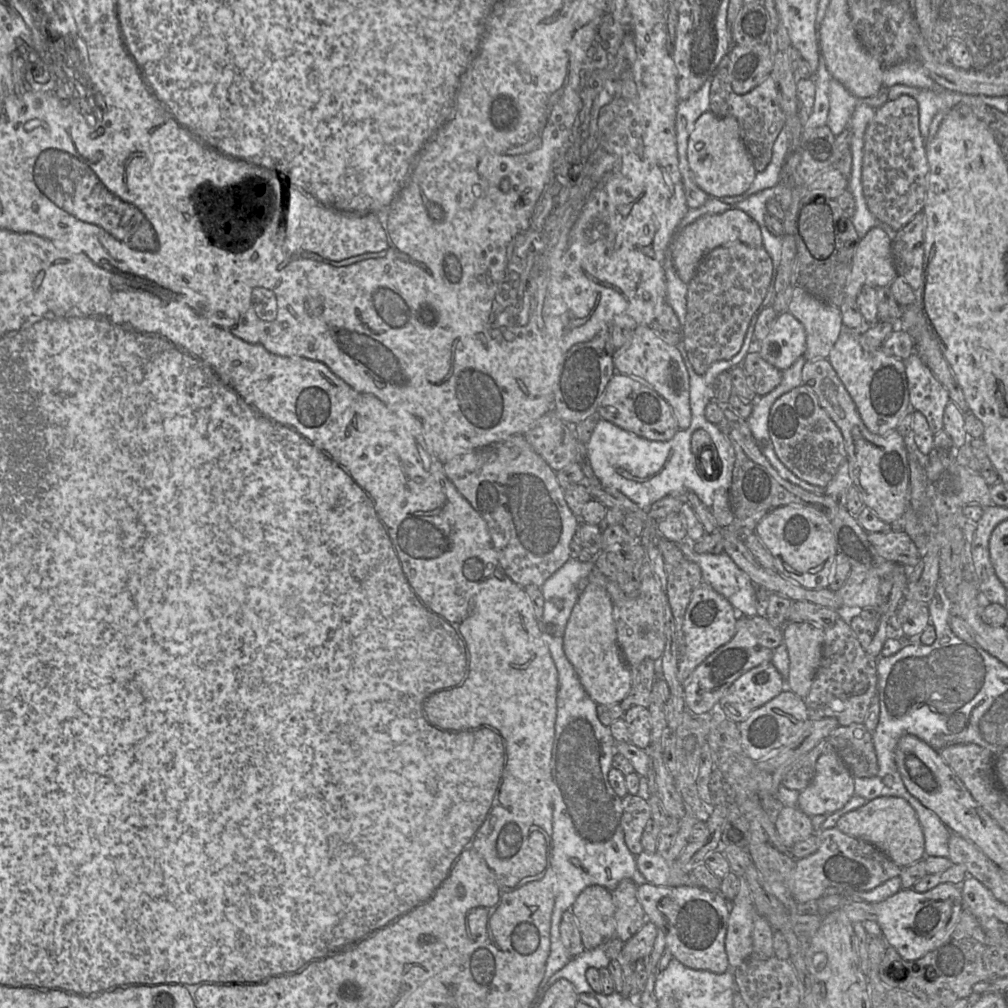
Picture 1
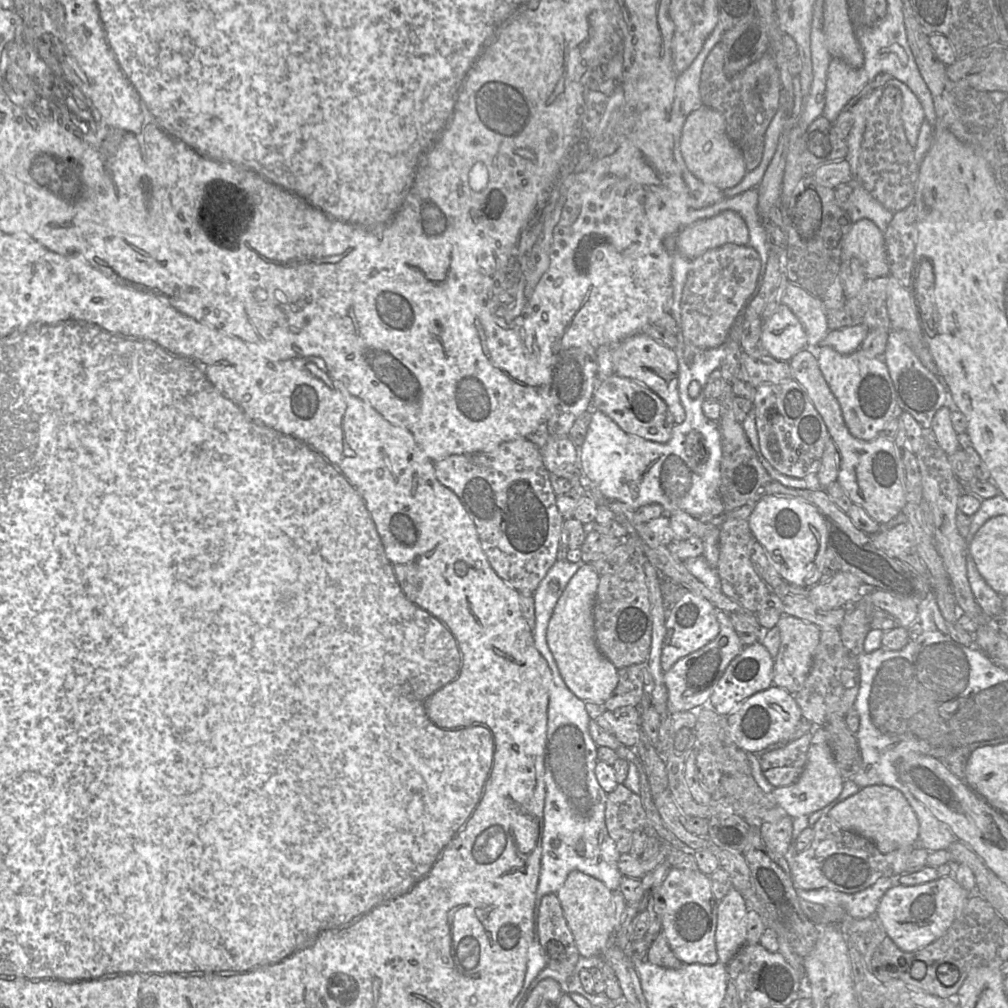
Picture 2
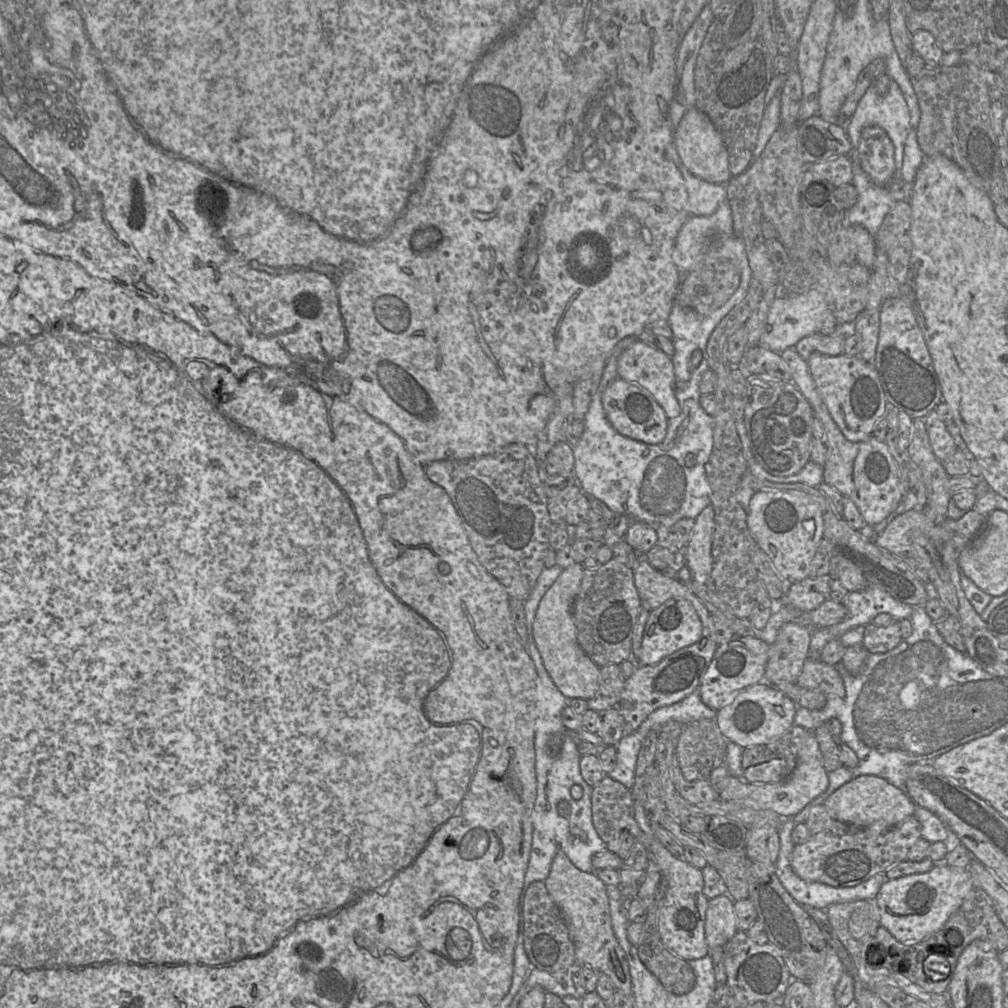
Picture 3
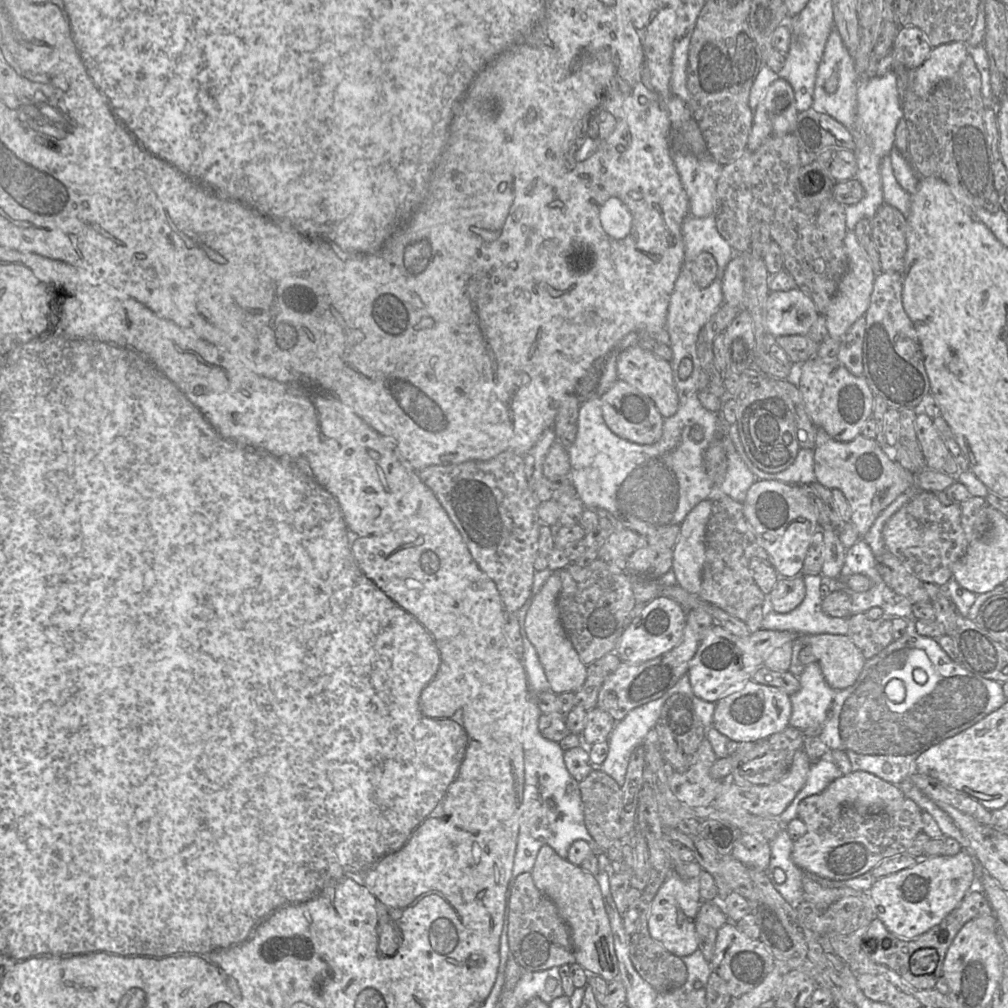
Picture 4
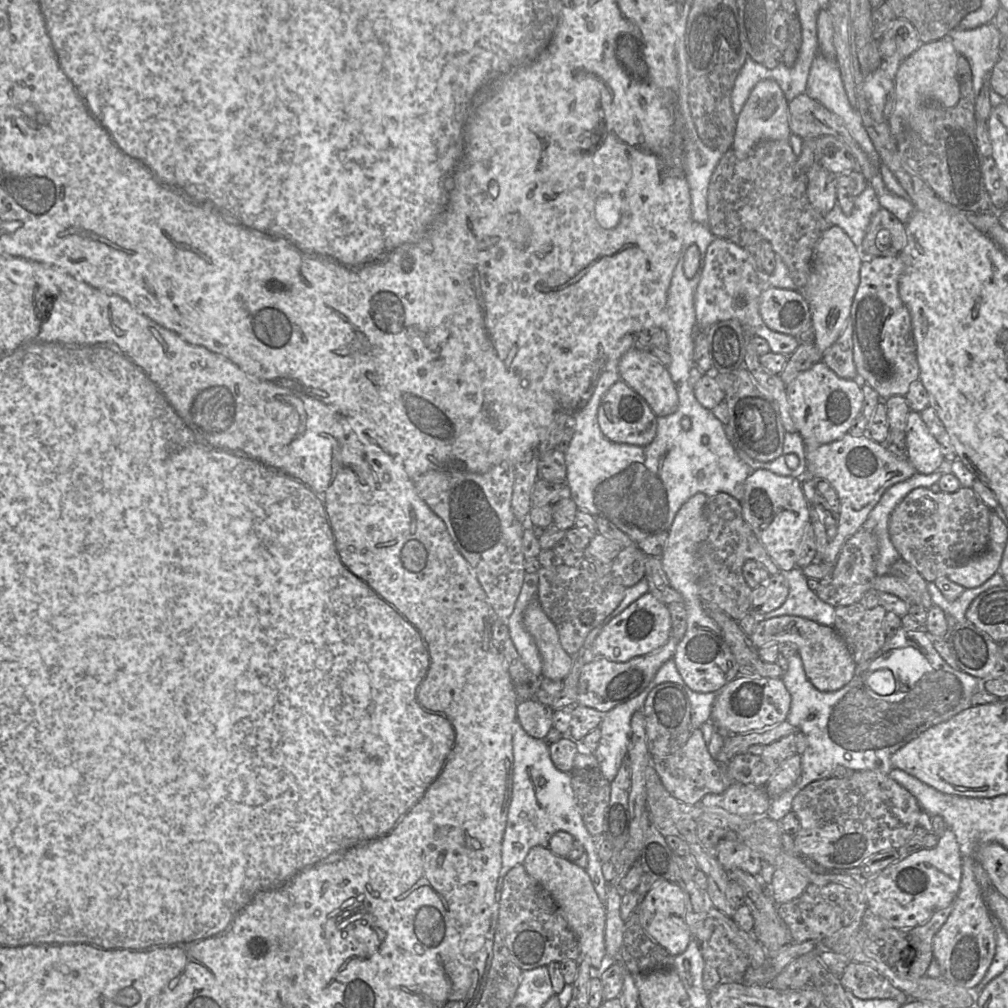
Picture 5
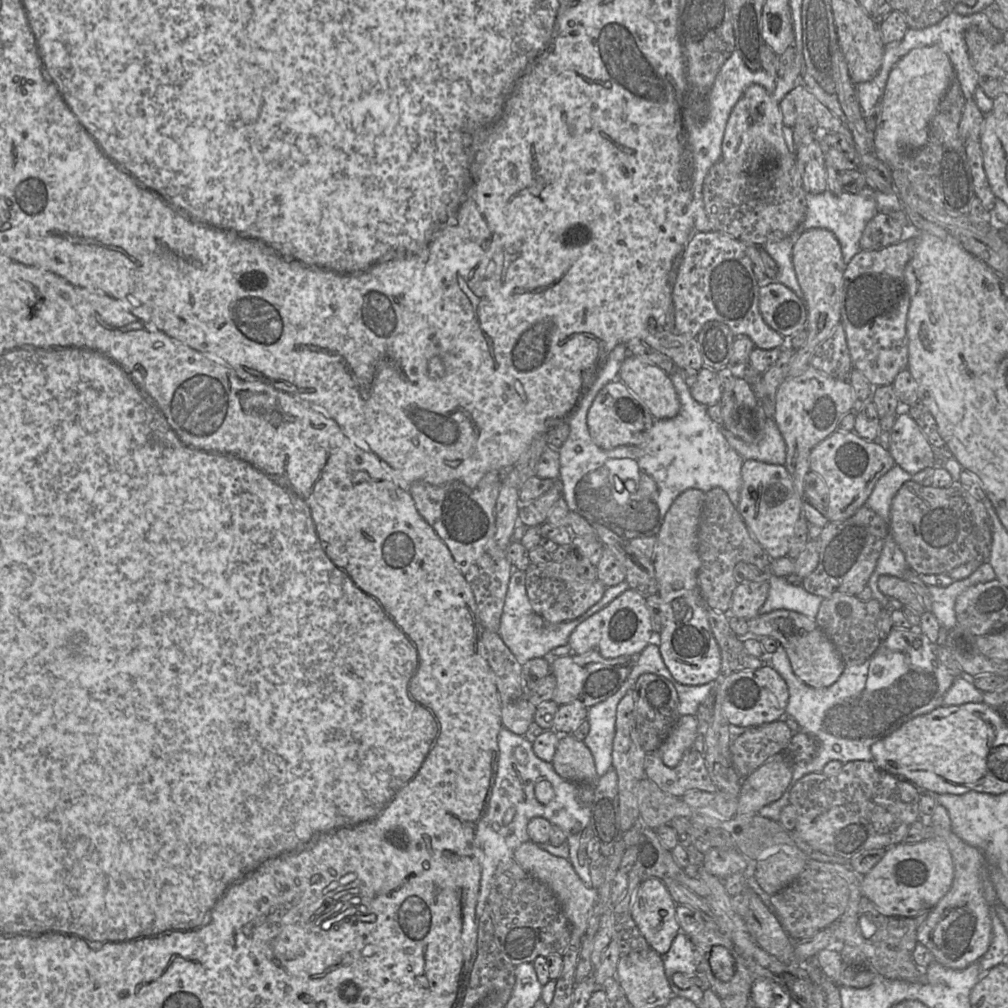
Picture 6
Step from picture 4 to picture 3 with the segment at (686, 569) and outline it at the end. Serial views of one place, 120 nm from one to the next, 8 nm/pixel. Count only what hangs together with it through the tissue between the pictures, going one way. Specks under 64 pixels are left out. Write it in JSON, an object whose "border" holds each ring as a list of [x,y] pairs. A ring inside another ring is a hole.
{"border":[[[707,506],[695,518],[695,523],[686,544],[686,567],[691,581],[705,585],[713,567],[712,539],[714,531],[714,510]]]}

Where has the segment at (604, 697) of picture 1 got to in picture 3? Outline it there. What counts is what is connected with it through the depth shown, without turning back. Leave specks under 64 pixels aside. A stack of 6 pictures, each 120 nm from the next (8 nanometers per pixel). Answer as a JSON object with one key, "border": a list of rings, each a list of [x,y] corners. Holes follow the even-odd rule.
{"border":[[[582,563],[563,569],[539,602],[533,623],[533,638],[543,665],[560,692],[568,699],[592,698],[599,687],[600,667],[581,649],[577,641],[572,606],[584,573]]]}

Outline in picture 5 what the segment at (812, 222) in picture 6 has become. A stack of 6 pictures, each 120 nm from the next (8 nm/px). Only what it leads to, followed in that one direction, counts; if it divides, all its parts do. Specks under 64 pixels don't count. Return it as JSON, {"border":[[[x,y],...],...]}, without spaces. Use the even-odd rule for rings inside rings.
{"border":[[[867,185],[863,192],[854,198],[850,214],[845,214],[836,205],[825,215],[825,225],[838,226],[845,231],[854,245],[861,252],[862,241],[868,230],[872,216],[880,208],[878,198],[871,185]]]}

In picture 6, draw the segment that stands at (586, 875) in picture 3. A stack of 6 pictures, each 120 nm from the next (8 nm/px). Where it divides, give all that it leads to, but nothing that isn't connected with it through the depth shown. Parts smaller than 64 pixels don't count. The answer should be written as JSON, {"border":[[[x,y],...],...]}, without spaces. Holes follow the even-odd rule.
{"border":[[[528,841],[517,847],[513,859],[531,876],[545,884],[560,903],[569,921],[572,931],[577,931],[579,938],[585,934],[588,921],[594,913],[597,904],[597,892],[588,887],[578,876],[568,859],[556,857],[543,850],[538,844]]]}

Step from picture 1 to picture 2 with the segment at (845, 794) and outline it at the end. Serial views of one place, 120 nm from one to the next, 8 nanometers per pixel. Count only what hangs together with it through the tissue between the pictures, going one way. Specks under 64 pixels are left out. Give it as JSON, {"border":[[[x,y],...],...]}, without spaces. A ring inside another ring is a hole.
{"border":[[[816,726],[808,749],[807,762],[799,779],[790,786],[774,788],[771,795],[784,809],[786,815],[792,818],[809,816],[838,798],[843,789],[844,781],[835,764],[834,755],[828,742],[828,732],[824,727]]]}

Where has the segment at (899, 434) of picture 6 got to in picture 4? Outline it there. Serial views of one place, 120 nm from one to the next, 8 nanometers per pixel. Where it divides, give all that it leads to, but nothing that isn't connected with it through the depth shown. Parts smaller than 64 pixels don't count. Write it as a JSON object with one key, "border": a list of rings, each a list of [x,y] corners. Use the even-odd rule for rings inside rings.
{"border":[[[918,413],[915,419],[915,429],[926,467],[942,472],[945,461],[951,454],[934,426],[932,418],[926,413]]]}

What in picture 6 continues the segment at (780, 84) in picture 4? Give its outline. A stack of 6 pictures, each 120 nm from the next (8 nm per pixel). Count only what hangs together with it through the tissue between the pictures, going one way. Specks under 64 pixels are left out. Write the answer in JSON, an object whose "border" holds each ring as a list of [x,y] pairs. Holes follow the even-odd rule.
{"border":[[[762,86],[746,88],[733,107],[724,131],[721,159],[731,172],[756,172],[767,160],[789,155],[784,139],[783,115],[777,102]]]}

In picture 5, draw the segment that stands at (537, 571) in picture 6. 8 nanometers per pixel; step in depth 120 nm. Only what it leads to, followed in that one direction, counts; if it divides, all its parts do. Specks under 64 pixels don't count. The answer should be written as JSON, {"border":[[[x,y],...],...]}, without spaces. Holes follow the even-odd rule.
{"border":[[[586,554],[582,562],[576,566],[562,564],[557,567],[541,567],[537,574],[536,597],[546,615],[555,624],[561,646],[571,656],[580,652],[586,637],[593,629],[601,627],[610,619],[609,616],[619,606],[627,589],[613,576],[612,562],[604,562]]]}

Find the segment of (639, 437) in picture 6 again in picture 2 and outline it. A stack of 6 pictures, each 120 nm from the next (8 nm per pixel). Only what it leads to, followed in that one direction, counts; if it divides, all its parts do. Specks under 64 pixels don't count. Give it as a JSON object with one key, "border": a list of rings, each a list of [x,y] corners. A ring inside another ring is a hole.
{"border":[[[617,374],[603,381],[597,380],[591,409],[602,411],[626,433],[657,443],[668,442],[675,425],[667,404],[655,392],[635,380]]]}

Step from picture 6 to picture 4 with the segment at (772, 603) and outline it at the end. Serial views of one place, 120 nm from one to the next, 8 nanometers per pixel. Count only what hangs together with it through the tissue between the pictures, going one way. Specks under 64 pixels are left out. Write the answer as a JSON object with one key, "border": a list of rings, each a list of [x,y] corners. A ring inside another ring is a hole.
{"border":[[[822,575],[803,576],[806,594],[802,603],[788,613],[767,613],[761,628],[774,631],[790,631],[801,635],[847,635],[847,618],[831,617],[822,610]]]}

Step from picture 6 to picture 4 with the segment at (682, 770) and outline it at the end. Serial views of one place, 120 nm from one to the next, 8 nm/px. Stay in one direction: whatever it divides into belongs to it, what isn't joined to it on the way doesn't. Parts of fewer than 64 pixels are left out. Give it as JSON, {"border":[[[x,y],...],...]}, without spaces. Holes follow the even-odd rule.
{"border":[[[706,736],[686,772],[679,772],[671,763],[665,762],[665,772],[670,788],[679,801],[690,807],[710,806],[717,797],[729,789],[734,783],[731,774],[720,780],[712,778],[710,774],[710,769],[717,759]]]}

